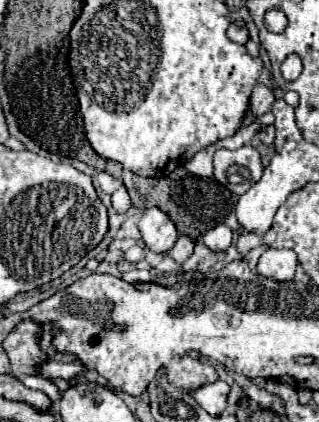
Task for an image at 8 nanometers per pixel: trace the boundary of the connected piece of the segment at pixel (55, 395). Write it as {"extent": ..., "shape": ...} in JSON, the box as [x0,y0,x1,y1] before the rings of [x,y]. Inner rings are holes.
{"extent":[18,376,62,406],"shape":[[[18,376],[18,380],[28,386],[28,388],[34,388],[34,390],[40,390],[44,392],[52,402],[54,406],[62,400],[62,392],[56,388],[56,384],[52,384],[48,378],[42,378],[42,376]]]}

